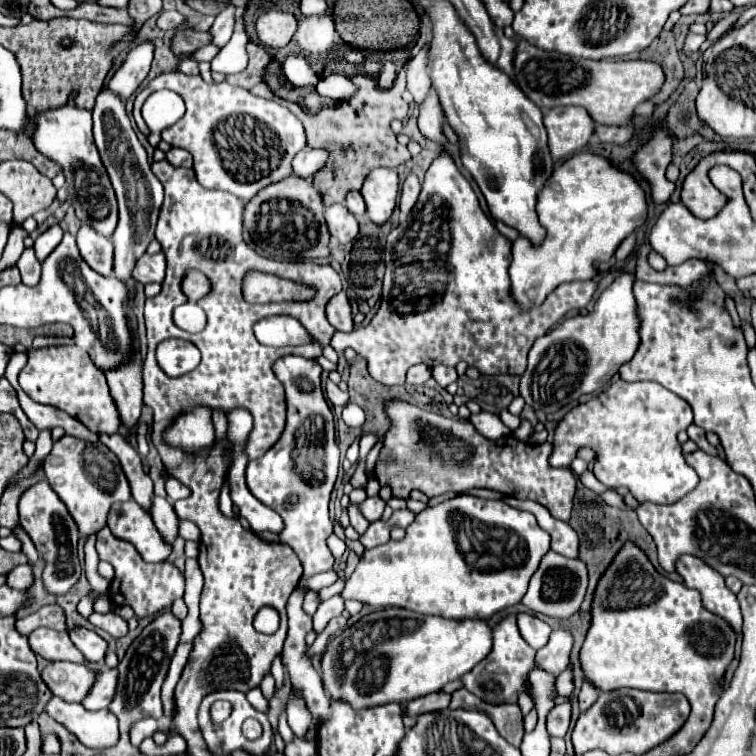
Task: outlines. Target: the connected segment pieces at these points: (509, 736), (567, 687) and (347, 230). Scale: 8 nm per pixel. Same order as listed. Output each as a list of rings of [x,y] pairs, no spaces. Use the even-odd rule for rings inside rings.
[[[476,699],[476,709],[484,711],[492,723],[496,725],[498,733],[514,747],[520,747],[522,743],[522,735],[524,735],[524,727],[522,727],[522,711],[518,705],[490,705],[486,701]]]
[[[570,665],[562,675],[558,675],[558,679],[556,679],[556,687],[558,687],[558,693],[560,693],[562,697],[566,697],[566,695],[570,695],[570,693],[572,693],[572,689],[574,689],[572,665]]]
[[[342,203],[330,205],[326,209],[326,223],[330,235],[336,237],[340,243],[350,243],[358,235],[358,221]]]

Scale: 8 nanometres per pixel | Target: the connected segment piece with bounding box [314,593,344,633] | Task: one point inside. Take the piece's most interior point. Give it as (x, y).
(333, 607)

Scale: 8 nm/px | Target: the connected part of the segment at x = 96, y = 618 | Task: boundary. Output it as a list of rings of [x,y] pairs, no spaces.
[[[112,611],[112,613],[106,613],[106,615],[92,613],[92,615],[88,617],[88,621],[90,621],[94,627],[110,633],[112,637],[124,637],[124,635],[128,633],[126,619],[122,619],[122,617],[120,617],[118,613],[114,613],[114,611]]]

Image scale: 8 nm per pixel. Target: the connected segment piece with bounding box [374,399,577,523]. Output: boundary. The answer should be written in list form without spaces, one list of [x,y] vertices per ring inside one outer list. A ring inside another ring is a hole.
[[[400,399],[384,401],[384,405],[390,429],[384,433],[384,447],[376,459],[374,475],[380,487],[390,487],[392,497],[410,499],[414,489],[436,497],[448,491],[484,487],[508,497],[536,501],[544,505],[552,517],[566,523],[570,521],[577,479],[570,469],[550,467],[550,443],[534,447],[512,435],[492,443],[480,435],[470,421],[458,417],[448,419]]]

